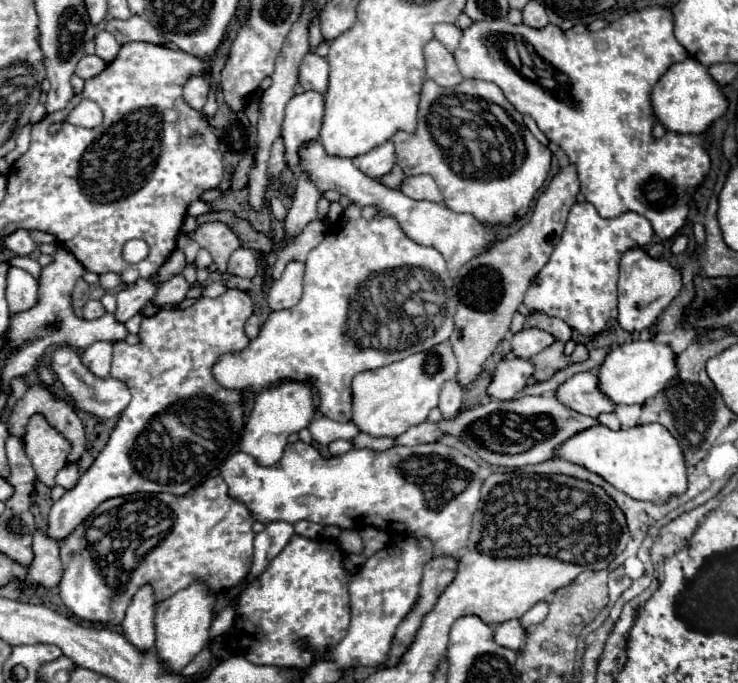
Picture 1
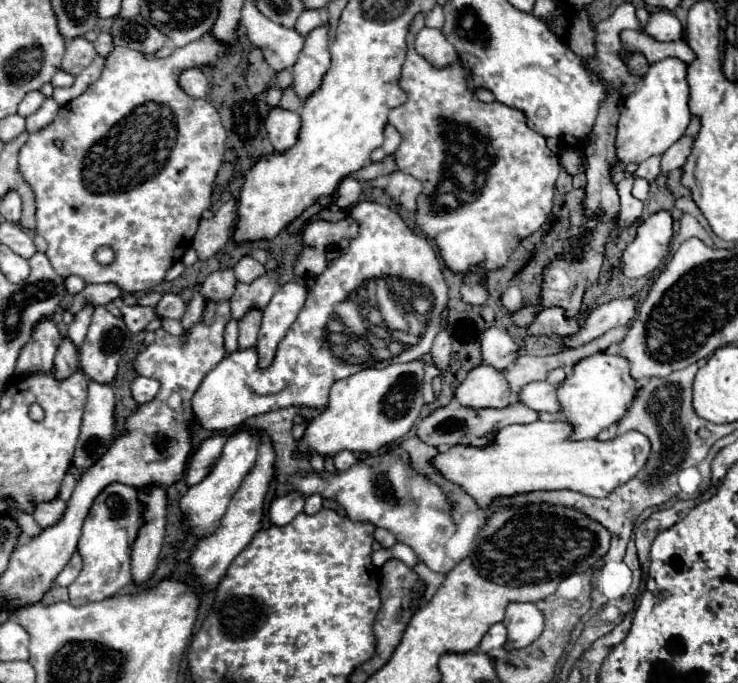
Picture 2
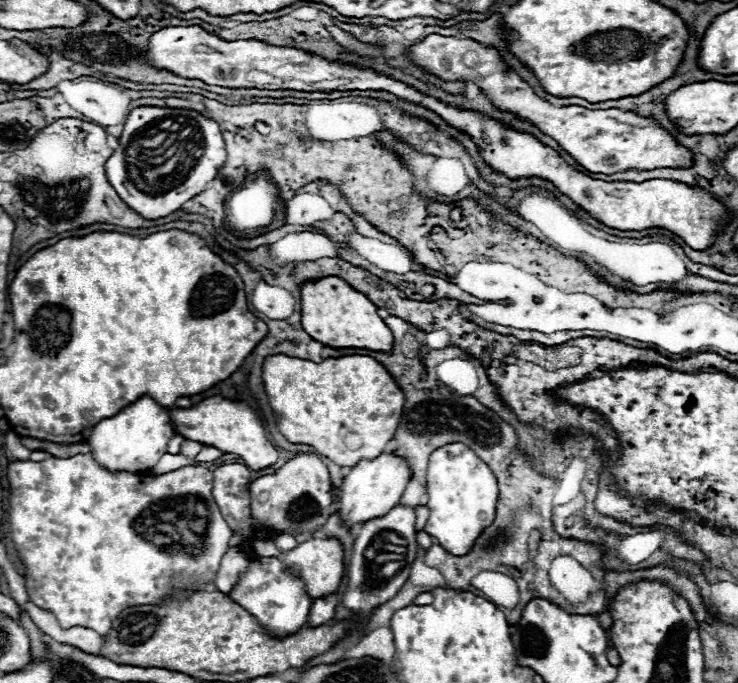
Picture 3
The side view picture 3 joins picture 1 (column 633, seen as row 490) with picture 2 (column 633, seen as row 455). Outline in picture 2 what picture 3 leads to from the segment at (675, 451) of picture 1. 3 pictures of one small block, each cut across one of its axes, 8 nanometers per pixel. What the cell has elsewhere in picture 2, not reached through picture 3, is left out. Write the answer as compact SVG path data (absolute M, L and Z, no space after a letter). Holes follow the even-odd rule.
M532 422L532 424L514 424L504 426L484 448L472 448L470 444L456 444L446 452L438 452L430 462L438 474L442 474L452 484L460 486L468 496L474 498L478 508L486 510L496 498L510 498L516 494L528 494L536 490L574 490L584 496L604 498L616 486L628 482L636 476L648 460L650 442L640 432L626 432L614 440L598 442L598 440L580 440L570 442L568 434L572 432L566 422Z

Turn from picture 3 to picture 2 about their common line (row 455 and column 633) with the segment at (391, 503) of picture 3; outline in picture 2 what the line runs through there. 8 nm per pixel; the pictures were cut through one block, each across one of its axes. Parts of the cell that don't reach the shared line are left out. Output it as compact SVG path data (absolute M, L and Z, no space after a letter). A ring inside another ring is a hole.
M594 354L576 362L572 376L564 378L564 382L558 386L560 408L568 424L572 426L572 434L568 440L596 438L604 428L608 428L608 422L614 424L624 416L634 394L636 384L630 378L628 360L614 354Z

